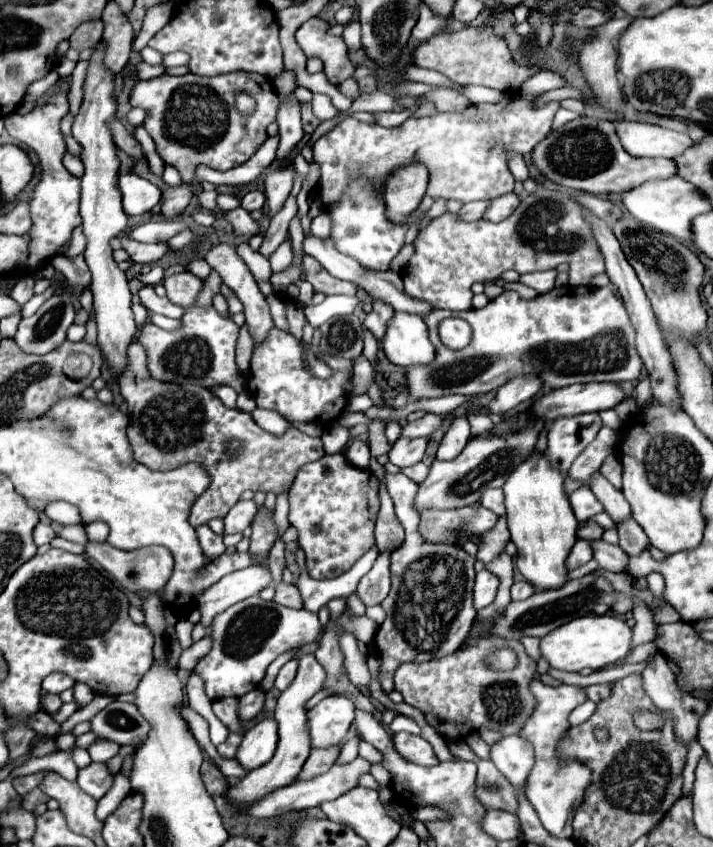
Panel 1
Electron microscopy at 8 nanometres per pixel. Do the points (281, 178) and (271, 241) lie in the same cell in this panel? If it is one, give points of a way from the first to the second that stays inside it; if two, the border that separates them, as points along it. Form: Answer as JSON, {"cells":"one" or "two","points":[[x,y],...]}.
{"cells":"two","points":[[270,219],[272,219],[274,215],[277,215],[282,210],[282,207],[284,207],[284,205],[286,204],[288,197],[291,195]]}

